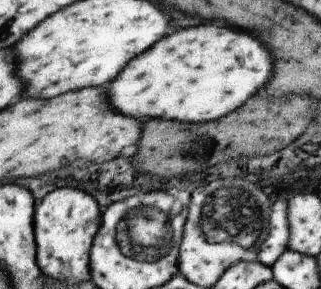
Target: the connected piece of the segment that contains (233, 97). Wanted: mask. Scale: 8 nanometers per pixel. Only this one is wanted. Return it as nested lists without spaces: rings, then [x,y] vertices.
[[[200,24],[188,30],[180,28],[174,34],[164,36],[158,44],[154,44],[154,48],[148,48],[142,56],[130,60],[110,86],[106,86],[106,96],[116,112],[138,120],[152,116],[179,123],[207,123],[220,120],[236,110],[247,101],[246,98],[254,96],[270,80],[270,76],[272,58],[254,36],[226,26],[216,28],[214,24]]]

